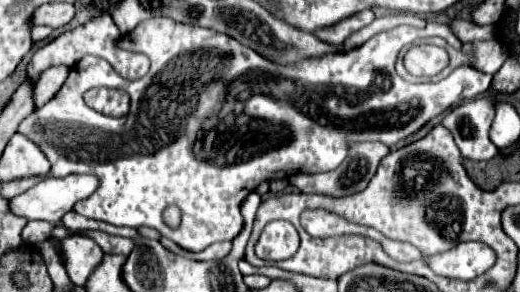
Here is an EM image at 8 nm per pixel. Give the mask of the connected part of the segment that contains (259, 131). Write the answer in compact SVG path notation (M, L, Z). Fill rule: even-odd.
M149 18L147 22L139 22L133 32L119 40L119 48L149 56L151 70L145 78L133 82L125 80L107 60L85 56L71 68L59 92L45 106L35 108L17 126L17 134L27 136L43 150L43 154L47 154L47 160L51 162L51 176L63 178L69 174L93 174L99 178L95 194L85 198L85 202L77 202L73 206L75 212L115 226L149 226L181 248L199 252L213 242L233 240L239 234L243 228L239 206L261 182L283 180L299 172L335 170L345 160L349 142L379 140L387 146L395 146L419 132L429 120L443 114L453 104L487 92L493 78L469 66L453 70L441 82L407 84L399 78L395 74L399 50L409 42L431 36L457 40L447 24L429 22L425 28L397 26L375 34L355 50L303 60L295 66L281 66L259 56L235 38L211 28L181 24L171 18ZM97 86L121 88L131 96L131 110L125 124L123 118L107 118L83 102L83 88ZM207 118L211 118L211 132L203 130L203 122ZM169 204L179 206L183 212L179 228L165 226L161 218Z

